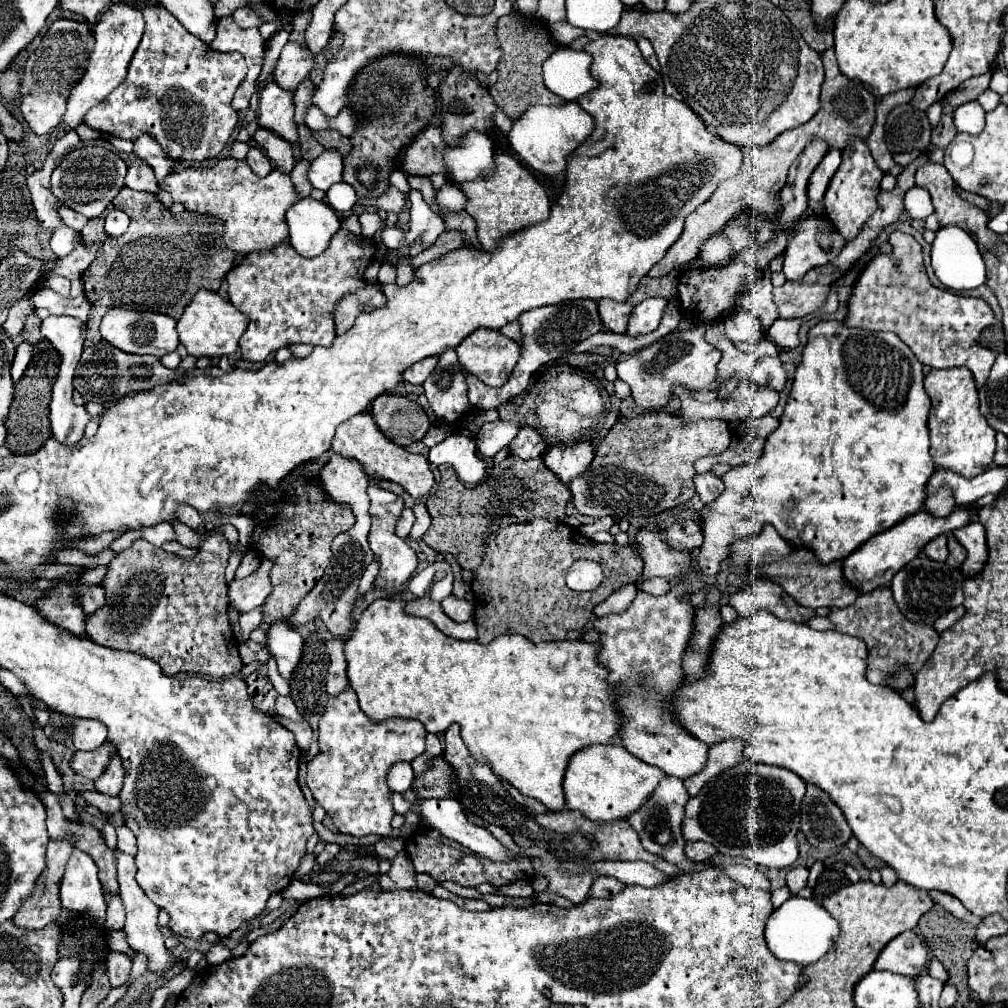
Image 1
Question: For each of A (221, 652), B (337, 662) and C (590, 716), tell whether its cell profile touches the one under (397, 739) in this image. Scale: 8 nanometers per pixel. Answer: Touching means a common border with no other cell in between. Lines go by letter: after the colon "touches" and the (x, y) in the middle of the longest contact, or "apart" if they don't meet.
A: apart
B: touches (339, 693)
C: touches (388, 718)

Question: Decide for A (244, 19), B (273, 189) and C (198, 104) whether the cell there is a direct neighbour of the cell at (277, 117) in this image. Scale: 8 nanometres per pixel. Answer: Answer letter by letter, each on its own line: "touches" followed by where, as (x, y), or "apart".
A: apart
B: apart
C: apart

